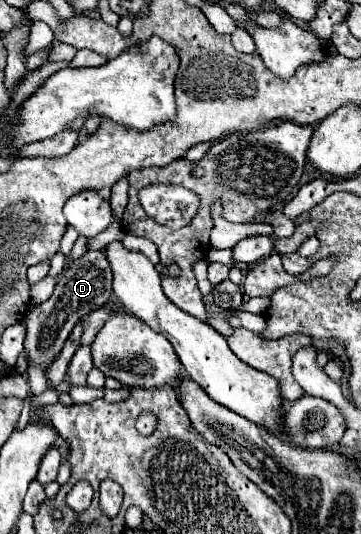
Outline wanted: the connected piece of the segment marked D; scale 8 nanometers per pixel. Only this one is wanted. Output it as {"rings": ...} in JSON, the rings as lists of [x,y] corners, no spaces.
{"rings":[[[88,250],[82,258],[74,260],[58,278],[54,294],[40,306],[30,306],[24,324],[26,324],[26,350],[28,362],[46,368],[60,354],[70,330],[80,322],[84,314],[90,314],[96,308],[102,308],[112,292],[112,270],[106,262],[104,250]]]}

